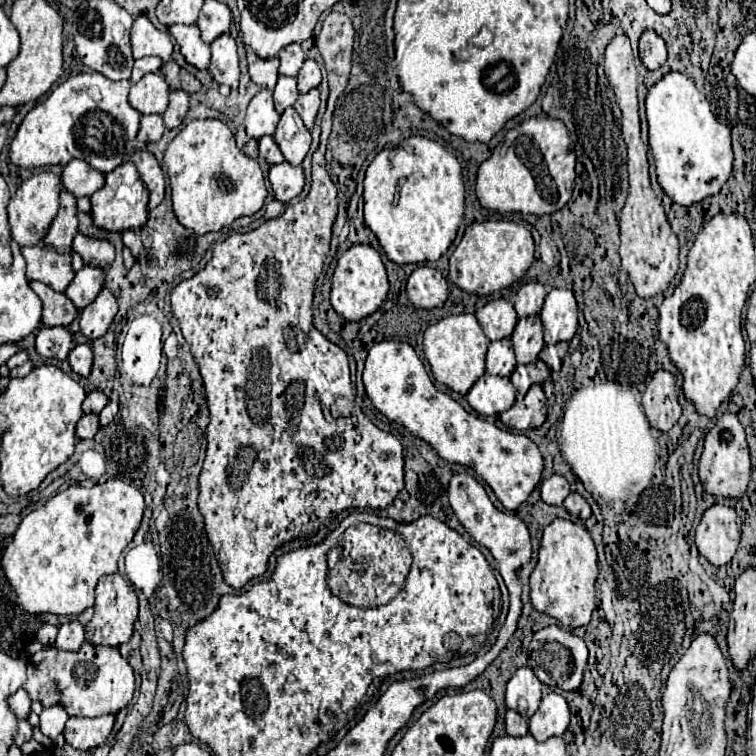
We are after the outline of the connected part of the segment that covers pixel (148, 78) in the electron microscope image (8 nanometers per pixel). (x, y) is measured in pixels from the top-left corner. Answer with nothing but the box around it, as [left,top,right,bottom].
[129,72,169,114]

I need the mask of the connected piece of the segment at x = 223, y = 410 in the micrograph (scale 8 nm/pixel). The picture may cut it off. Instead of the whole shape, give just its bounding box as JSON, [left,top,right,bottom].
[171,12,403,588]

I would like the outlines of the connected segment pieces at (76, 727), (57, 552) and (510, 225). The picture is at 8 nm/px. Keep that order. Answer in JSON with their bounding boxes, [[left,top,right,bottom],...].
[[65,714,115,750],[1,480,143,616],[448,220,533,296]]

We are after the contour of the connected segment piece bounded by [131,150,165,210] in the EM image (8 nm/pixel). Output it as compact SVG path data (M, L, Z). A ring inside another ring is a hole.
M137 150L131 156L131 160L137 166L141 180L145 182L145 188L149 190L149 208L153 210L163 202L165 196L165 176L161 172L161 166L155 160L155 156L145 150Z

